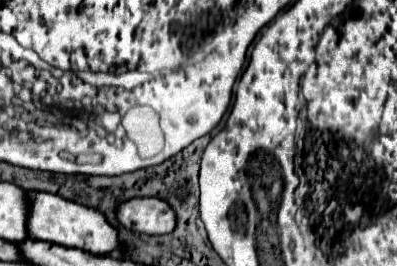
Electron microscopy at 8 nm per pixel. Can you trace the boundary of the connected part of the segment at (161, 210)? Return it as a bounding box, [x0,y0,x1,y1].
[119,198,175,234]

